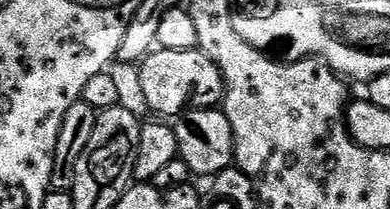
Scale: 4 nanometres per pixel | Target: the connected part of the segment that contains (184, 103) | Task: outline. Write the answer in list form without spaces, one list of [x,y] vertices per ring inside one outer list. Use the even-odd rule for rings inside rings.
[[[199,48],[155,49],[141,61],[140,90],[149,108],[164,118],[176,118],[192,108],[215,108],[224,97],[224,80],[215,62]]]

